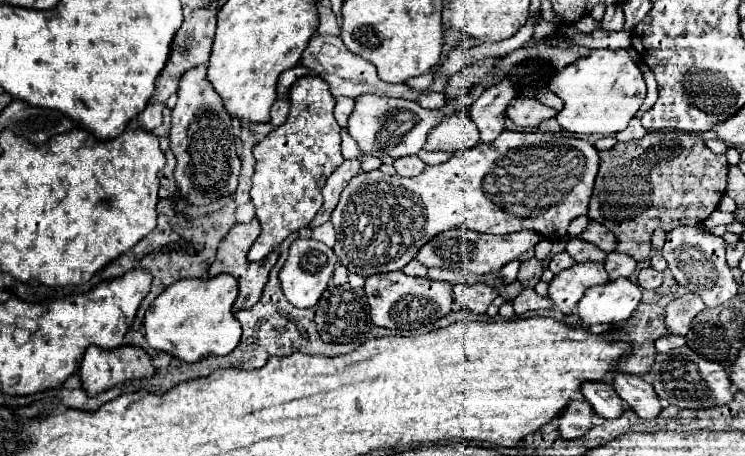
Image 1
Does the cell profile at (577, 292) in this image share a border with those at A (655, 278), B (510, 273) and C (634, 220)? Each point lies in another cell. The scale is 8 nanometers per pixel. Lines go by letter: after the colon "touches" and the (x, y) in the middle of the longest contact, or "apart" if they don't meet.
A: apart
B: apart
C: apart

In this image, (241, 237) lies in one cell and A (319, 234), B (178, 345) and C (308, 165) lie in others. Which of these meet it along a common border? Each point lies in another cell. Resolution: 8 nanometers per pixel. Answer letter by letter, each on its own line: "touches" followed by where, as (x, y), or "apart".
A: apart
B: touches (236, 281)
C: touches (254, 242)

